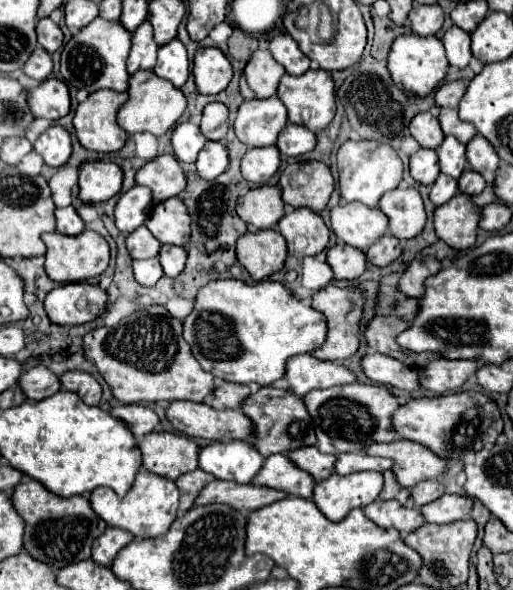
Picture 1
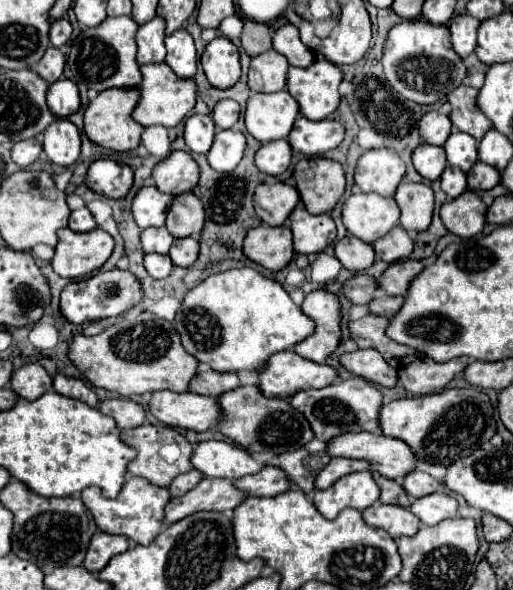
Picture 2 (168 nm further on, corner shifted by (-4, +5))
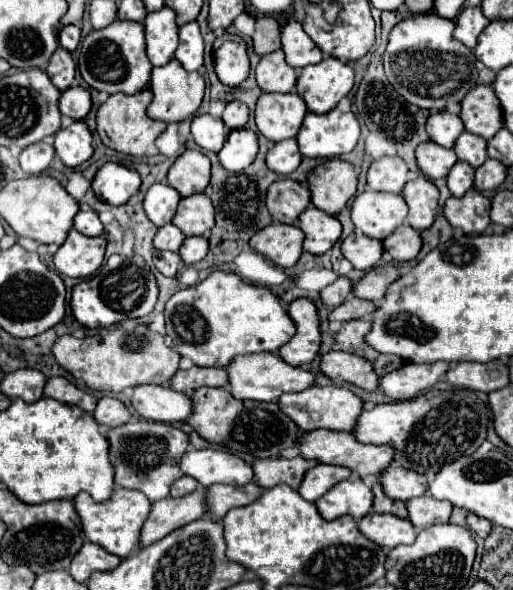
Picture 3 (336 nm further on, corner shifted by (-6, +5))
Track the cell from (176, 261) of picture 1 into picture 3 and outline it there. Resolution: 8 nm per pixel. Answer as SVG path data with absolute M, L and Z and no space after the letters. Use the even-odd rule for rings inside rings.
M204 236L186 238L184 244L180 246L178 254L182 256L184 264L188 264L188 266L190 266L190 264L196 264L196 262L200 262L200 260L204 260L206 254L208 254L208 238L204 238Z

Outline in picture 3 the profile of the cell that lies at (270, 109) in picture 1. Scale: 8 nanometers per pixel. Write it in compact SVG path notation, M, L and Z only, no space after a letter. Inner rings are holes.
M262 94L256 104L256 126L272 142L294 138L306 116L306 102L296 94Z

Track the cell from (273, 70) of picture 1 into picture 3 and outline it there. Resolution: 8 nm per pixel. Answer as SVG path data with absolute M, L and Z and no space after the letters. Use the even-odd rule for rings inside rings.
M276 50L262 56L255 69L258 86L267 93L288 93L296 86L296 70L286 64L284 52Z

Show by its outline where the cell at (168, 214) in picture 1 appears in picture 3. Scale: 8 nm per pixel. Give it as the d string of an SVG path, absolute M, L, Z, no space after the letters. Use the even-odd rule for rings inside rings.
M206 194L182 198L172 220L186 236L208 236L214 226L214 206Z

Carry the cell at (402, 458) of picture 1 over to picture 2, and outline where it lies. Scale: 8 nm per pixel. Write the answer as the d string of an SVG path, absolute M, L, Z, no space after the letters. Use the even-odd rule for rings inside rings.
M342 434L328 444L328 454L344 456L344 458L364 458L372 462L372 470L398 480L404 478L410 470L416 468L416 458L410 446L398 438L390 438L384 434Z

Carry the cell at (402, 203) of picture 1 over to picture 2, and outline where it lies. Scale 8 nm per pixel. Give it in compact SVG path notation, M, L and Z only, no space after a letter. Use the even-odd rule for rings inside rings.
M402 182L394 194L394 200L400 206L400 226L408 234L424 232L430 226L434 210L434 194L426 184Z

